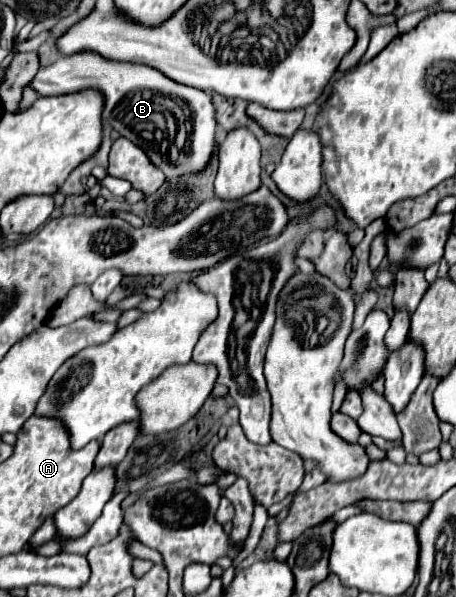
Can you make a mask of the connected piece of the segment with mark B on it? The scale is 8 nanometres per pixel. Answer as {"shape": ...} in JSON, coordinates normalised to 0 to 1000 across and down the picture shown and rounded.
{"shape":[[[180,85],[154,95],[132,95],[105,112],[88,112],[66,146],[96,162],[149,159],[184,149],[219,152],[228,159],[228,203],[311,246],[329,270],[338,270],[368,300],[443,290],[478,246],[465,162],[443,149],[382,139],[360,122],[346,122],[346,116],[320,109],[232,102],[228,95],[215,95],[215,89]]]}

